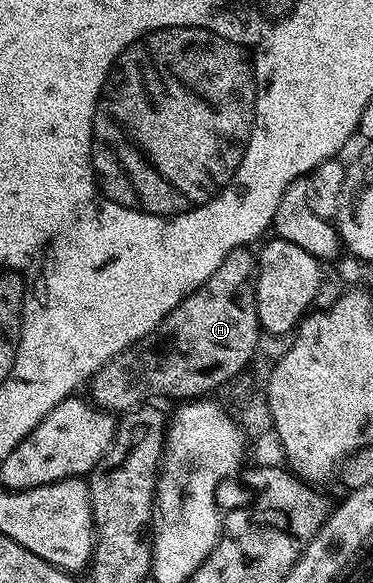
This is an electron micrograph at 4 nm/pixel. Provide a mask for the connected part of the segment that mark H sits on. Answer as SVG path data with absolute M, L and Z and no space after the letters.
M238 247L208 277L203 287L197 287L152 333L140 342L134 343L126 351L120 352L115 359L102 366L88 384L89 398L97 407L111 413L125 413L147 400L154 401L157 395L174 401L189 401L209 396L217 387L234 379L242 370L251 366L254 350L260 346L258 326L258 261L255 252L246 247Z

